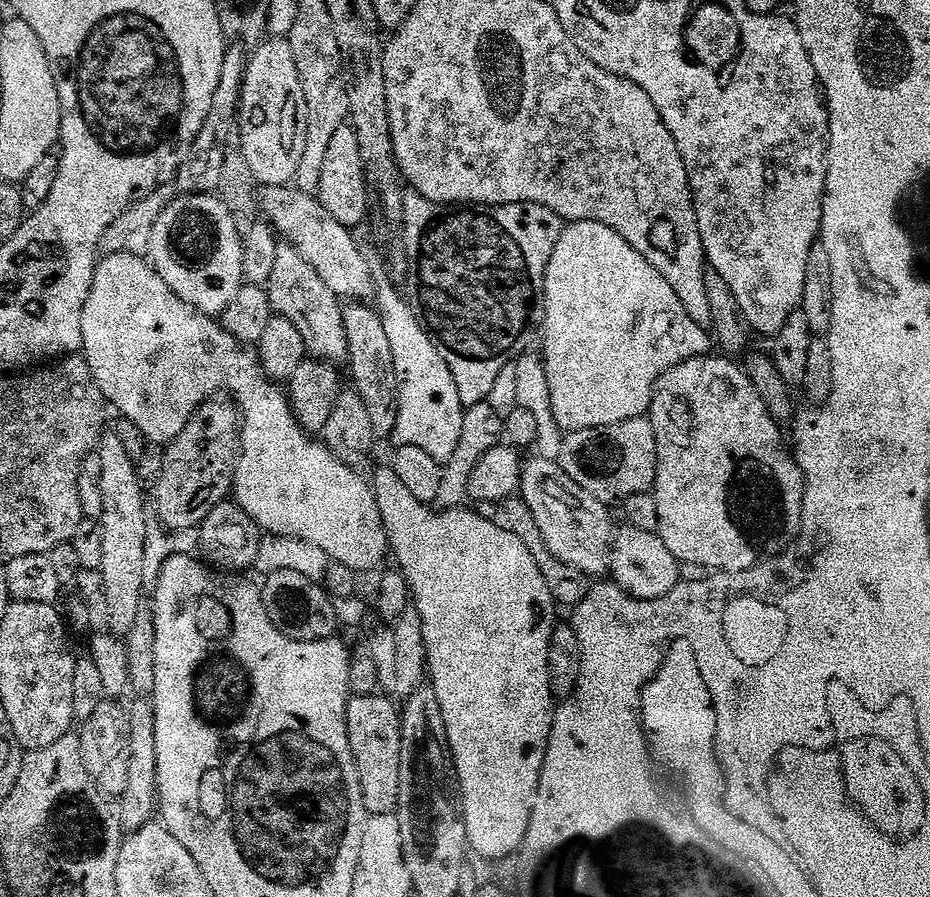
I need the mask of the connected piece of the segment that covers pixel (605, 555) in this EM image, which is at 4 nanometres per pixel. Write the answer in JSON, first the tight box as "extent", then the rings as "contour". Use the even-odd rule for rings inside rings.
{"extent":[519,460,614,578],"contour":[[[532,460],[523,465],[520,474],[519,495],[528,508],[531,523],[536,524],[548,552],[565,564],[565,569],[585,578],[604,578],[612,567],[614,527],[609,505],[603,504],[594,494],[586,494],[560,468],[559,463]]]}

